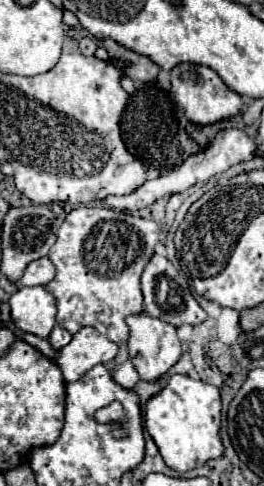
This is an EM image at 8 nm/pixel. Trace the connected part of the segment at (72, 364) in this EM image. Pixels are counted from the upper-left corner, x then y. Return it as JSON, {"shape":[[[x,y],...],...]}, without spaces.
{"shape":[[[81,328],[73,340],[59,350],[55,364],[61,368],[67,382],[79,380],[95,364],[107,364],[117,356],[117,344],[101,336],[95,328]]]}

